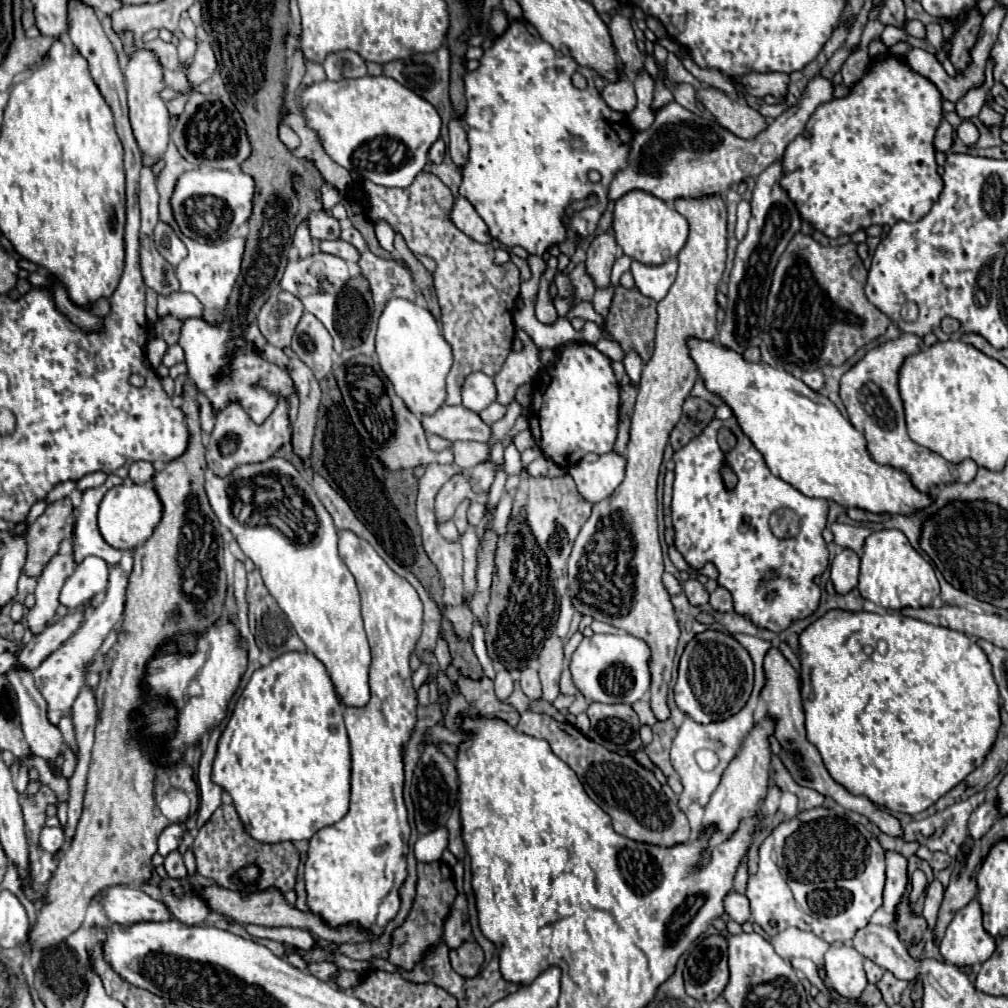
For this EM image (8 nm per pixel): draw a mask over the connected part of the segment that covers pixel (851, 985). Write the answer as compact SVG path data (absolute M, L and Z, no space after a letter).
M829 946L825 952L825 972L829 984L847 998L859 998L867 986L863 956L851 946Z

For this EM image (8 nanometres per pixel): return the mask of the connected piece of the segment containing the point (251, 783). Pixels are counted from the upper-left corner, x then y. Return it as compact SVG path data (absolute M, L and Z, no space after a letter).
M287 652L253 672L217 742L213 782L227 790L245 830L259 842L309 840L317 830L339 822L349 810L351 754L343 706L319 658L311 652Z

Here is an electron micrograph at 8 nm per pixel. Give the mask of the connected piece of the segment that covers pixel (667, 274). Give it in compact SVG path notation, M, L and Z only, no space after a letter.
M671 258L659 266L647 266L647 264L633 260L631 274L633 274L635 286L641 290L641 294L659 302L665 298L667 290L671 288L671 284L677 276L677 258Z

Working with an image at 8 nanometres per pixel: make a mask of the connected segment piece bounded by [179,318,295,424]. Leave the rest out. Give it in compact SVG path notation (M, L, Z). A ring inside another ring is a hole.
M197 318L185 320L179 346L185 350L189 378L193 380L197 390L211 400L213 410L223 410L223 406L239 402L255 424L263 424L275 410L277 402L289 400L289 396L295 392L295 384L285 368L267 362L253 344L249 346L247 340L231 334L229 328L213 326ZM225 368L229 370L229 374L223 374Z

